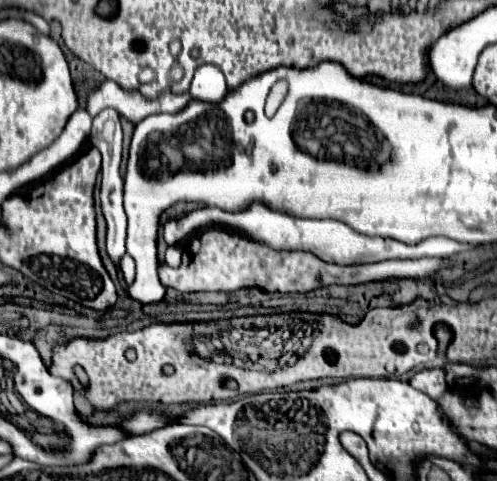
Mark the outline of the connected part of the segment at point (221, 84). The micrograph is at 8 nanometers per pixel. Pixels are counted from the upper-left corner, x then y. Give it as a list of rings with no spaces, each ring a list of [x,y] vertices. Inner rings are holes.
[[[205,63],[195,69],[195,77],[189,89],[193,99],[199,101],[219,101],[227,93],[227,83],[217,65]]]

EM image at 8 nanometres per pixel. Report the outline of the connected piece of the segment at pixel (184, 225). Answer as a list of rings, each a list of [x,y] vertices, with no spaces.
[[[253,203],[249,209],[241,213],[227,213],[221,209],[195,209],[179,219],[169,219],[163,225],[163,237],[167,245],[175,245],[177,241],[185,239],[199,227],[209,227],[209,225],[223,225],[231,227],[245,237],[259,241],[271,249],[285,249],[285,251],[309,251],[313,255],[319,255],[327,263],[339,263],[339,265],[359,265],[359,263],[375,263],[375,261],[385,261],[385,259],[419,259],[419,257],[451,257],[459,251],[469,249],[469,245],[455,243],[445,237],[429,237],[417,245],[407,245],[399,243],[395,239],[383,239],[383,237],[369,237],[363,233],[353,231],[349,225],[337,221],[337,219],[297,219],[279,211],[271,211],[263,203]]]

